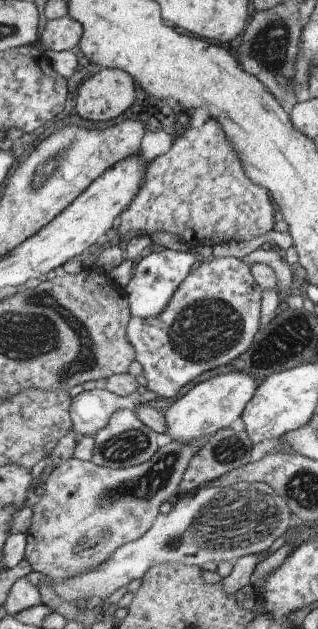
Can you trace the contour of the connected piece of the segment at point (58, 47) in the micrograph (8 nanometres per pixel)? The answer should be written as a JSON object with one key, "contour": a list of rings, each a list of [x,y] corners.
{"contour":[[[67,16],[48,21],[38,44],[49,51],[71,51],[79,46],[82,36],[82,24]]]}

